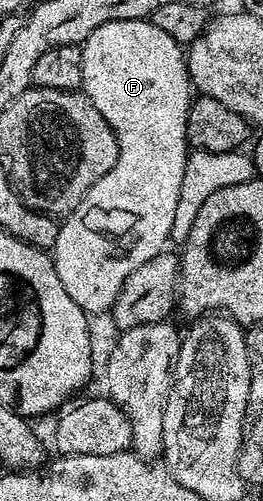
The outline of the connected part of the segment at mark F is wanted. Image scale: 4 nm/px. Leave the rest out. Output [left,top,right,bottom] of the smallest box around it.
[53,19,193,314]

